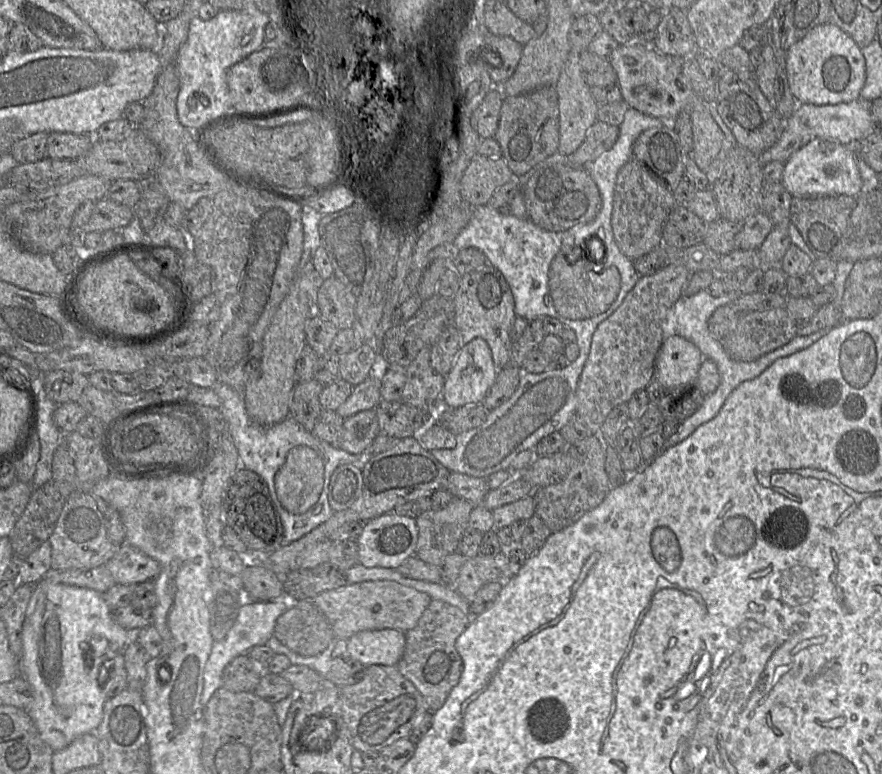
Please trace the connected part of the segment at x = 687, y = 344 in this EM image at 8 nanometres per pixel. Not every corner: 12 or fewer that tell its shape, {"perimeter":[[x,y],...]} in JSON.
{"perimeter":[[681,336],[663,340],[654,379],[693,383],[704,356]]}

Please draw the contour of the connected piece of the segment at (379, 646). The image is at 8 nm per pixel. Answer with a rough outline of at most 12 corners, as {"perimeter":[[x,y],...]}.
{"perimeter":[[364,630],[347,654],[365,666],[396,666],[405,632]]}

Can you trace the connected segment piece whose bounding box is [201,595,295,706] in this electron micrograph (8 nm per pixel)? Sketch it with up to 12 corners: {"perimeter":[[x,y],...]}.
{"perimeter":[[244,599],[205,665],[201,704],[222,687],[228,663],[265,645],[295,602]]}

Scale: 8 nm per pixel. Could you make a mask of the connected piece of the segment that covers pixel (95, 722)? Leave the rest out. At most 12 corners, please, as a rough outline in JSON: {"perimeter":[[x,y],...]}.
{"perimeter":[[41,579],[22,626],[25,709],[56,752],[103,719],[134,633],[102,593]]}

